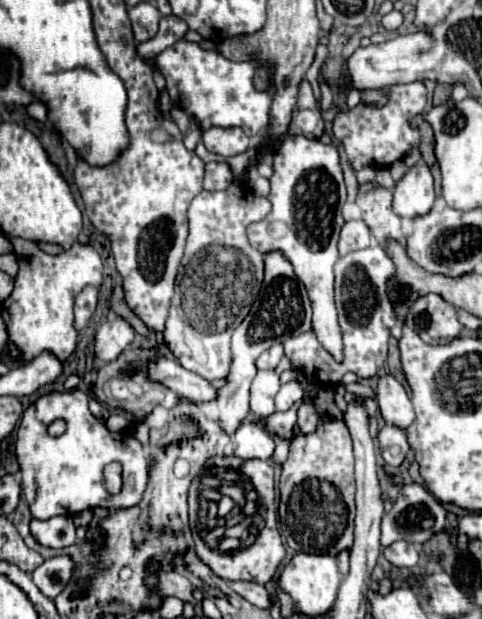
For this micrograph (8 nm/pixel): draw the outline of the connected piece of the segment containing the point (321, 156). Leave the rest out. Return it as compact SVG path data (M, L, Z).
M288 135L274 151L270 195L272 211L258 223L248 225L246 235L254 249L262 255L268 251L282 251L292 263L296 277L304 283L312 301L312 329L322 345L340 359L342 333L338 327L334 305L334 263L338 261L338 235L344 225L340 205L346 201L344 177L334 145L324 145L318 139L306 139L302 135Z

